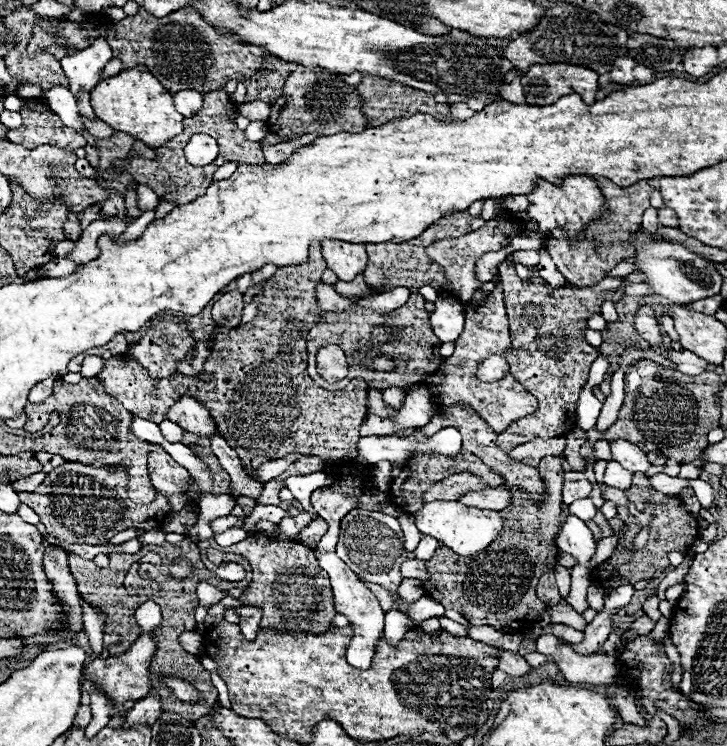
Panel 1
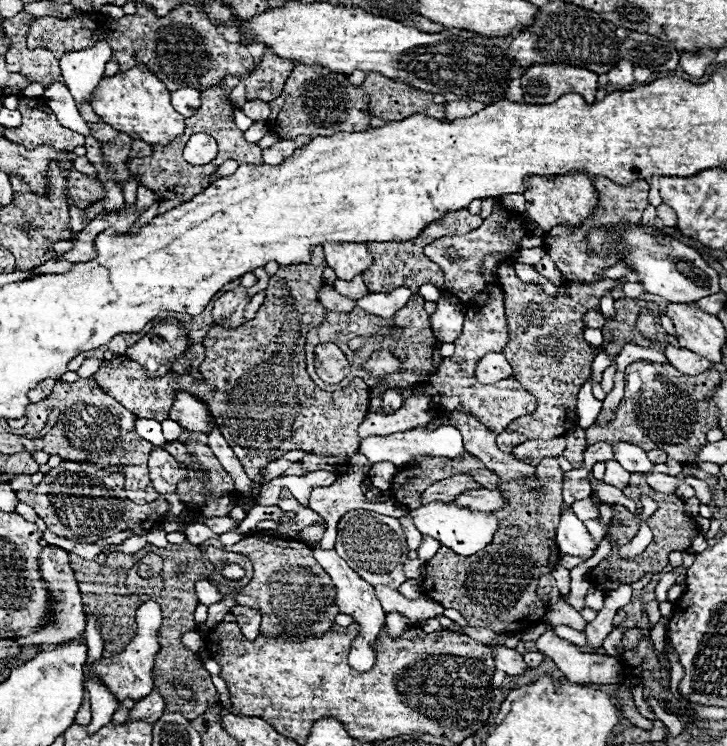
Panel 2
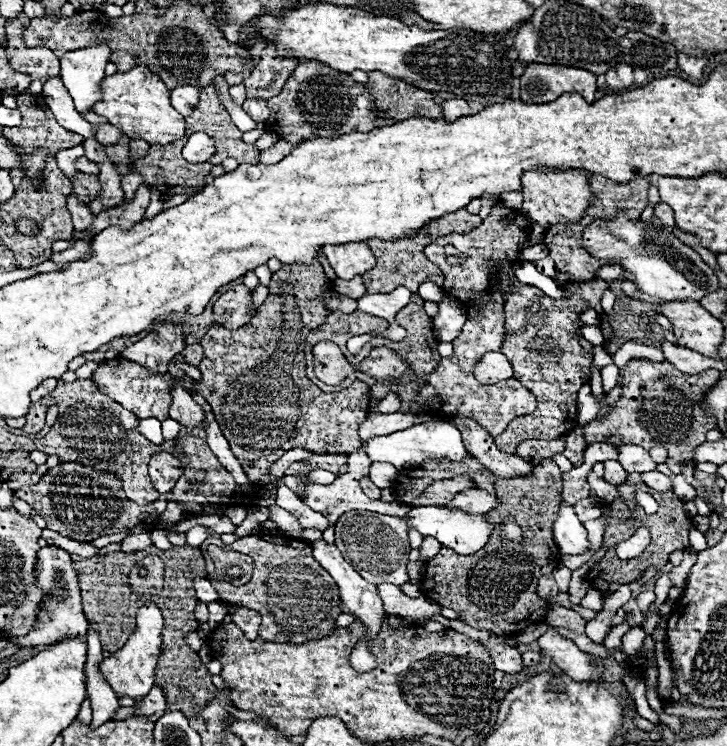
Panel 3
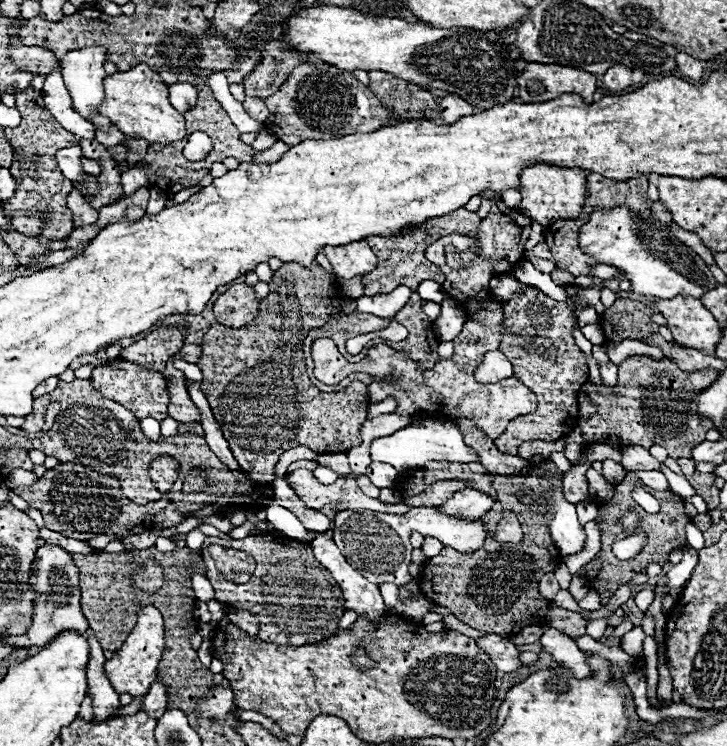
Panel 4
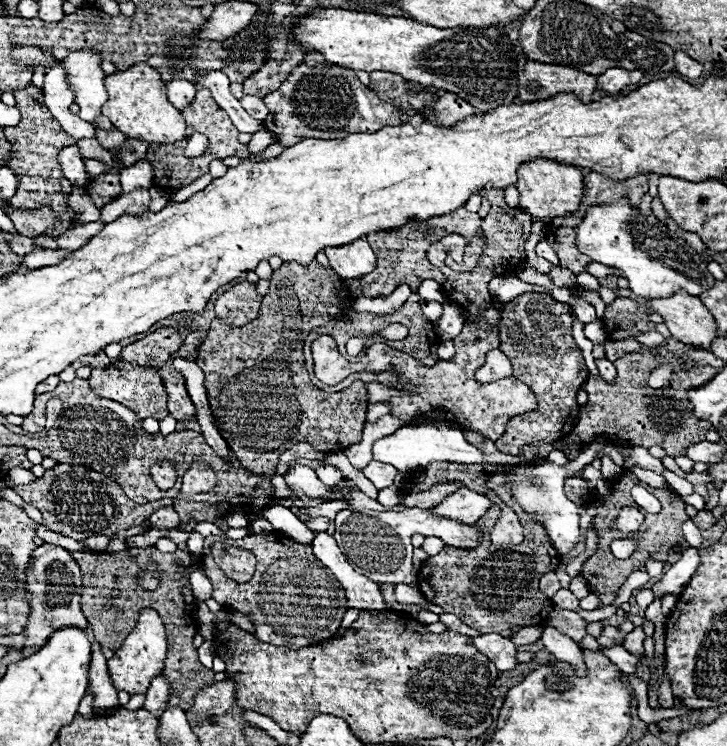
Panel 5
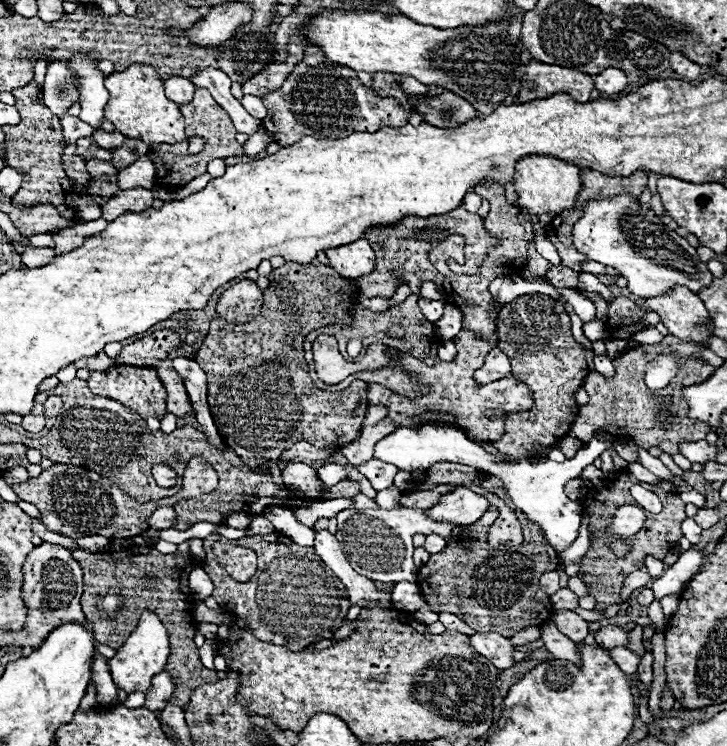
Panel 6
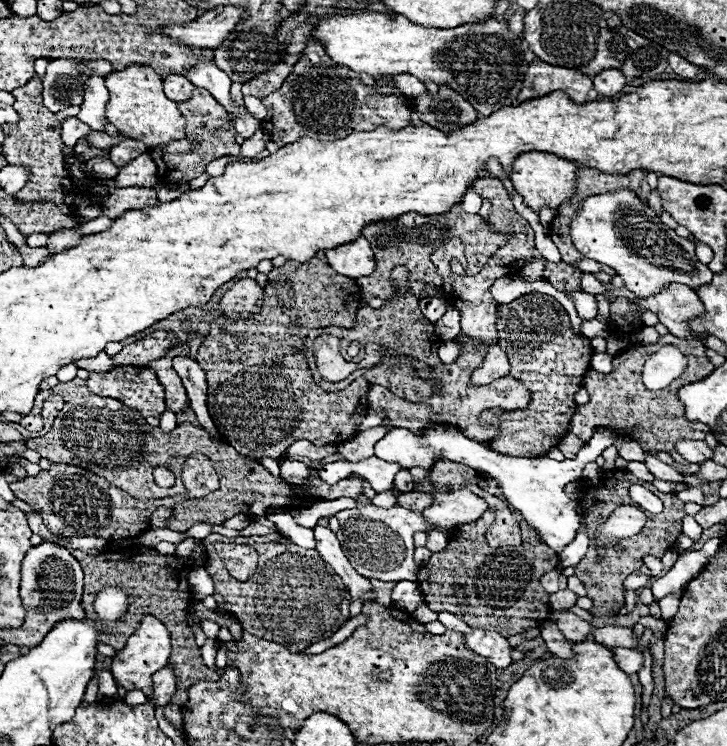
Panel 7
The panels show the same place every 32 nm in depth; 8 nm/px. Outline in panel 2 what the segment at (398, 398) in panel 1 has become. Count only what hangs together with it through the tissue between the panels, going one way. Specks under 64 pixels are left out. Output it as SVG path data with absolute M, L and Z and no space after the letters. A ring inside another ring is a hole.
M386 390L386 394L382 396L382 410L384 412L396 412L398 408L402 408L402 396L398 390Z

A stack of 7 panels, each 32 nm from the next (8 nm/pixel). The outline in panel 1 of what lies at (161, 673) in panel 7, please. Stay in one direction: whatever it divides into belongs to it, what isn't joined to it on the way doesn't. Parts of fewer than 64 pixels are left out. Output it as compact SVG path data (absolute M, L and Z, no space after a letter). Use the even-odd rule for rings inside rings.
M146 696L134 704L132 710L128 710L124 728L130 728L132 724L154 724L156 718L162 714L162 700L160 696Z

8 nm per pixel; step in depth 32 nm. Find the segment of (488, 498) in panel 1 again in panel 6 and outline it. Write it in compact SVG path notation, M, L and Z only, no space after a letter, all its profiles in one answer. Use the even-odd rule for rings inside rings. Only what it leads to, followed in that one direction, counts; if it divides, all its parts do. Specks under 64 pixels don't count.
M460 486L450 494L440 496L438 504L426 510L426 516L438 522L450 522L450 524L474 524L486 510L488 500L474 494L472 490Z

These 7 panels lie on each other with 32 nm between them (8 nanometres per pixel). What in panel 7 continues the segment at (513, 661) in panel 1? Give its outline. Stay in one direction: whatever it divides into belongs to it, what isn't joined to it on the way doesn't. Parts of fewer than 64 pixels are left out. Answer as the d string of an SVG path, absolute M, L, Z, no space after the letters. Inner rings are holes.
M470 630L464 634L464 646L470 648L472 652L488 658L488 662L492 662L496 668L506 668L512 664L510 658L510 644L504 636L500 636L498 632L490 632L490 630Z

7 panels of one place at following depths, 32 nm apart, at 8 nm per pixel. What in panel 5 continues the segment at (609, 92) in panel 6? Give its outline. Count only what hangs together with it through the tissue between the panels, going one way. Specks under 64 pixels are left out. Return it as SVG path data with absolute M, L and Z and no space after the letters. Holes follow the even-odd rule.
M610 68L598 76L598 90L604 90L606 94L622 92L628 84L630 84L630 76L626 70L620 68Z

